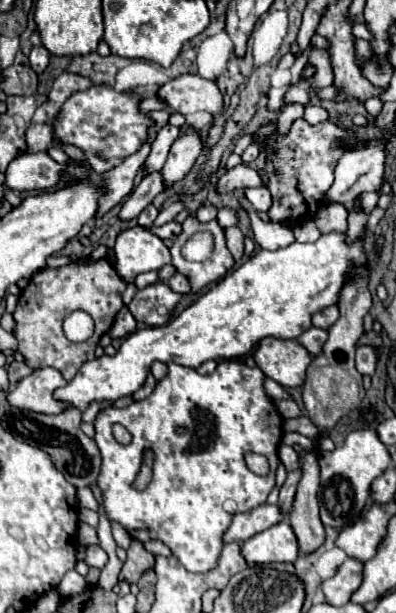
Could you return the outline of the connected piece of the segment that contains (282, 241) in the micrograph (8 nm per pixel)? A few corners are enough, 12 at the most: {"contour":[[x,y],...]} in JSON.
{"contour":[[247,199],[241,205],[251,217],[255,241],[263,249],[281,249],[295,241],[291,229],[255,215]]}

